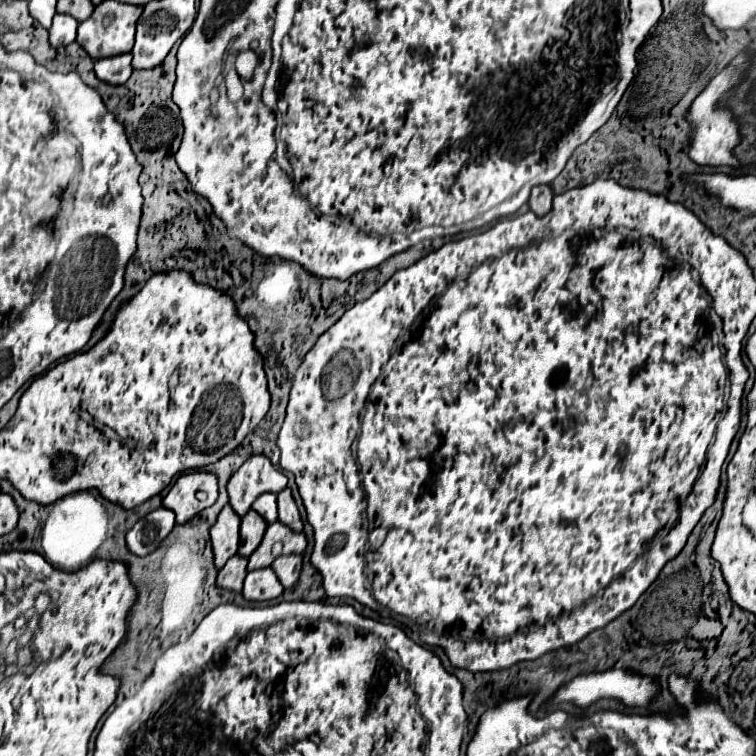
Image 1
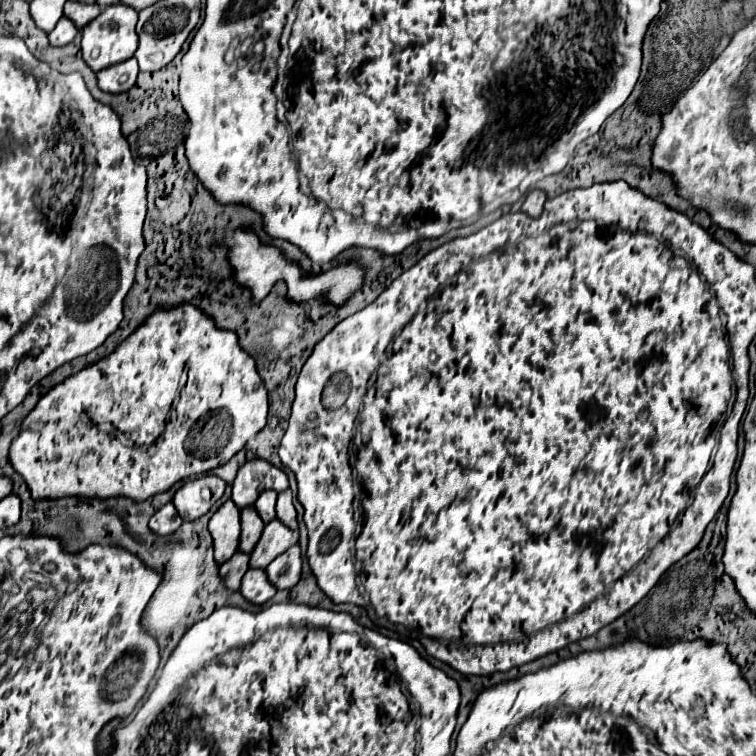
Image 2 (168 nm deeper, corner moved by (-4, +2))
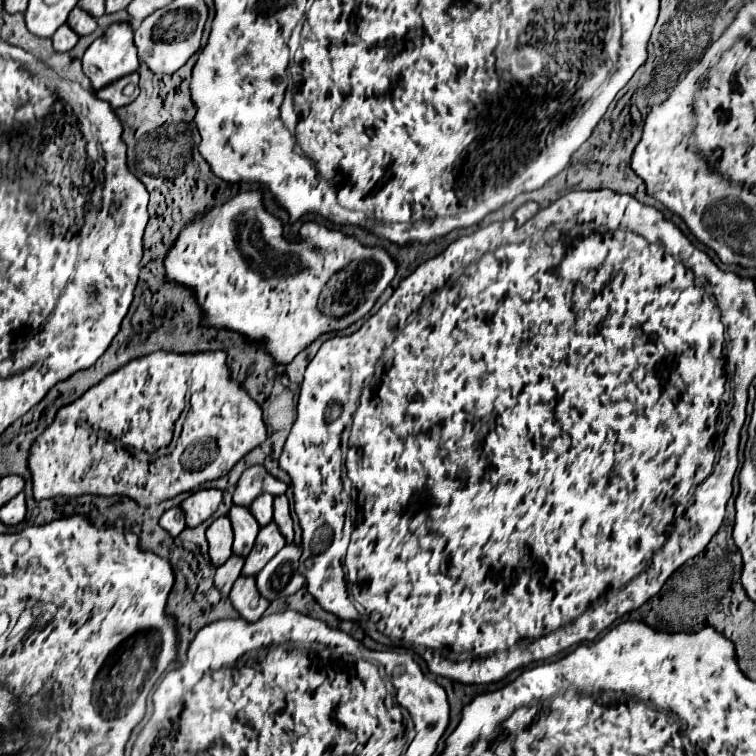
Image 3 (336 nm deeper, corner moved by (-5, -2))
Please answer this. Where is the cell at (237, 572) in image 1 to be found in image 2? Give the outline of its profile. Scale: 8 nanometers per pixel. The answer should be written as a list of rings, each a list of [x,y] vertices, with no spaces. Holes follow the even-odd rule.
[[[237,551],[229,561],[225,561],[219,567],[219,575],[221,575],[221,579],[223,579],[223,583],[225,583],[227,589],[237,591],[247,569],[249,569],[249,555]]]

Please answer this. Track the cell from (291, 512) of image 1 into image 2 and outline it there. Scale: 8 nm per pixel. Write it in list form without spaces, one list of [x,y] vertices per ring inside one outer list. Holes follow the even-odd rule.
[[[285,489],[279,493],[277,497],[277,519],[289,527],[289,529],[297,529],[297,511],[293,507],[293,495],[291,495],[291,489]]]

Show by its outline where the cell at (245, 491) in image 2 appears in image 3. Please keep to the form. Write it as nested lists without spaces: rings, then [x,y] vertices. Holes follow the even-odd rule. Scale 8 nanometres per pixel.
[[[254,465],[248,467],[234,491],[234,505],[242,505],[242,507],[250,507],[252,501],[262,495],[262,493],[270,493],[270,495],[282,495],[286,493],[286,483],[272,477],[262,465]]]

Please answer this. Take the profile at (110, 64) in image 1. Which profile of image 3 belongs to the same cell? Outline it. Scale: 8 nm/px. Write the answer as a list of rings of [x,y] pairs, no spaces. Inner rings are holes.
[[[130,73],[106,87],[98,89],[96,97],[102,101],[108,101],[112,105],[112,109],[132,103],[138,97],[138,73]]]

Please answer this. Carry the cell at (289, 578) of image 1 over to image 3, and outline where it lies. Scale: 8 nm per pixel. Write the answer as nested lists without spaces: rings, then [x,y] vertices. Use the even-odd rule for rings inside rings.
[[[290,543],[278,551],[272,561],[268,561],[268,565],[256,575],[258,591],[268,601],[294,595],[304,585],[304,577],[298,573],[300,555],[300,547]]]

